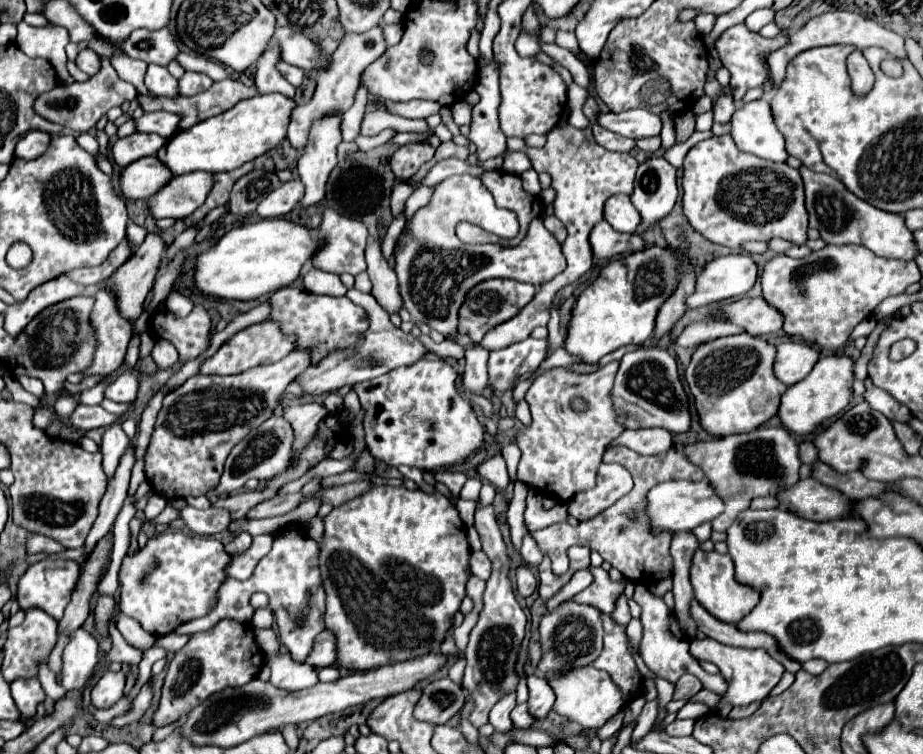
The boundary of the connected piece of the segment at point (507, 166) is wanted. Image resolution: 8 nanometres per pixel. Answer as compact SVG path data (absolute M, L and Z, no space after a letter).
M509 152L503 162L502 170L514 174L522 174L522 172L531 168L531 161L524 152Z

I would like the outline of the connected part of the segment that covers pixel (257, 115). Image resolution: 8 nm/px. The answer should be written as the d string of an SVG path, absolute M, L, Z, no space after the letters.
M282 94L252 96L218 116L212 116L188 130L176 132L166 142L166 146L158 150L156 156L174 176L198 170L210 174L230 172L234 168L240 168L244 162L272 150L286 138L286 122L290 122L292 108L294 102L290 98L282 98Z

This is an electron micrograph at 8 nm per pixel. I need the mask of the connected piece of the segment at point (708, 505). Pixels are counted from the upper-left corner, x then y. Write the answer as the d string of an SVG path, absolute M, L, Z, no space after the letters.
M674 480L662 482L648 492L648 514L654 530L670 530L670 532L686 532L696 526L714 520L724 510L722 498L716 494L714 486L708 480L692 482L692 480Z

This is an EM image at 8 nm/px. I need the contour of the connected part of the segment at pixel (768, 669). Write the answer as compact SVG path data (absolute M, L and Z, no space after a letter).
M690 640L690 654L694 658L702 658L708 660L712 664L716 664L720 668L720 674L724 676L728 690L722 696L722 700L726 704L730 704L732 708L736 706L748 706L752 702L762 702L772 688L780 682L782 674L784 674L784 666L780 662L776 662L774 658L770 658L764 650L746 650L746 648L732 648L732 646L722 646L720 642L714 640Z

